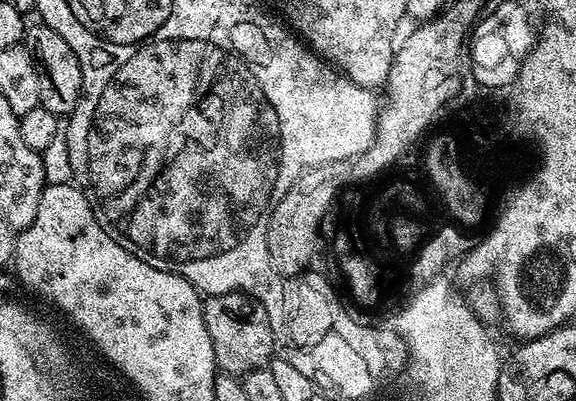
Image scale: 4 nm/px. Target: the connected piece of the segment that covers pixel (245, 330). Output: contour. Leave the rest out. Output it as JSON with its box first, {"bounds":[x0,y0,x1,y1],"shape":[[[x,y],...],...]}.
{"bounds":[204,291,278,377],"shape":[[[243,291],[207,296],[204,299],[204,320],[206,331],[210,333],[210,345],[214,345],[217,368],[223,374],[243,377],[271,364],[274,358],[272,350],[278,346],[278,340],[272,332],[270,317],[259,299]]]}

